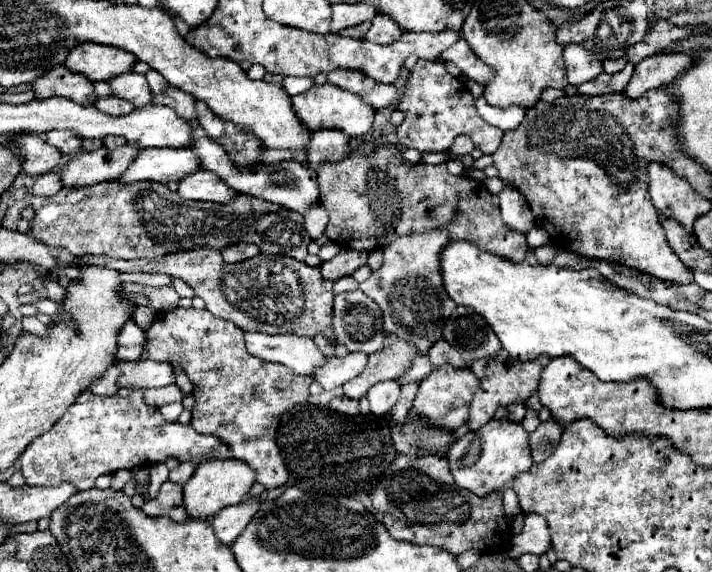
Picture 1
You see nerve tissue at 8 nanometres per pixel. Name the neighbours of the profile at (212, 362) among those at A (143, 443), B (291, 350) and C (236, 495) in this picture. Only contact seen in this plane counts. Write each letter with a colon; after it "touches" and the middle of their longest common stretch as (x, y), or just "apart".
A: touches (212, 435)
B: touches (271, 361)
C: touches (247, 464)

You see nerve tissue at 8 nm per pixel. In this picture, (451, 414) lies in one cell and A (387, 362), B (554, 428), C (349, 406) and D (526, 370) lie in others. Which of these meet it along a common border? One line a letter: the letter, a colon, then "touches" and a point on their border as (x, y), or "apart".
A: apart
B: apart
C: apart
D: touches (475, 393)

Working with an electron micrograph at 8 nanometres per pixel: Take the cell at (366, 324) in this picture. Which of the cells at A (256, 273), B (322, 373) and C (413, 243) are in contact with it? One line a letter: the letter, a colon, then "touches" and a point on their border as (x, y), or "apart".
A: touches (332, 309)
B: touches (357, 352)
C: touches (377, 304)

